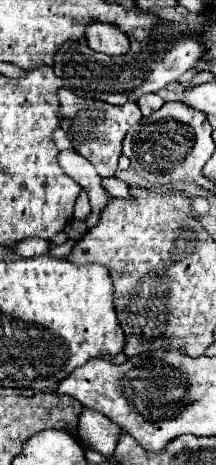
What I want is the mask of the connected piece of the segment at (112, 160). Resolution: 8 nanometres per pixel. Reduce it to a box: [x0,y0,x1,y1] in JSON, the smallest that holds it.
[58,87,142,177]

